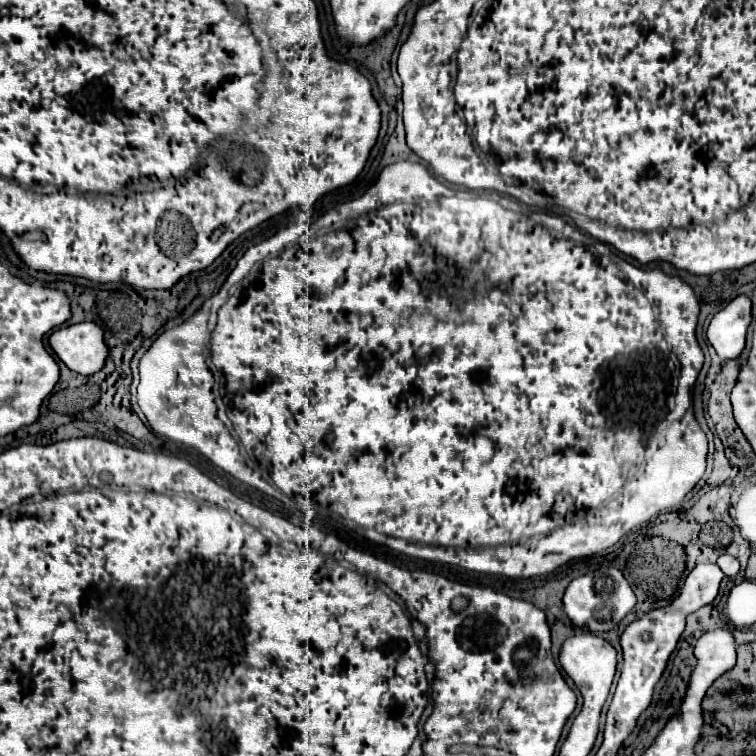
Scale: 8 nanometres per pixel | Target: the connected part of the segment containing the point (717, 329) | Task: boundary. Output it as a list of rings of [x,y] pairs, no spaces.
[[[748,296],[734,298],[712,318],[708,326],[708,340],[720,358],[738,358],[742,354],[750,322],[752,314]]]

